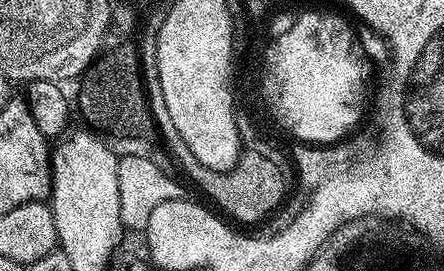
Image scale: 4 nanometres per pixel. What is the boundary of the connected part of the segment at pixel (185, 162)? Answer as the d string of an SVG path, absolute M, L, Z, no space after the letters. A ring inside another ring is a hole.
M160 110L160 117L161 133L159 134L159 139L161 143L164 143L171 150L171 155L179 162L180 169L212 199L210 202L228 220L236 219L236 221L231 220L236 224L259 223L265 215L271 215L275 211L274 204L275 200L279 198L280 184L277 178L271 177L273 173L271 164L266 163L266 160L259 159L257 155L248 155L247 158L243 159L243 163L237 164L233 169L229 169L228 171L209 169L196 161L193 153L189 153L189 145L185 145L185 141L181 141L181 133L177 133L173 120L169 118L169 113L165 110ZM256 174L264 175L264 177L255 177Z

